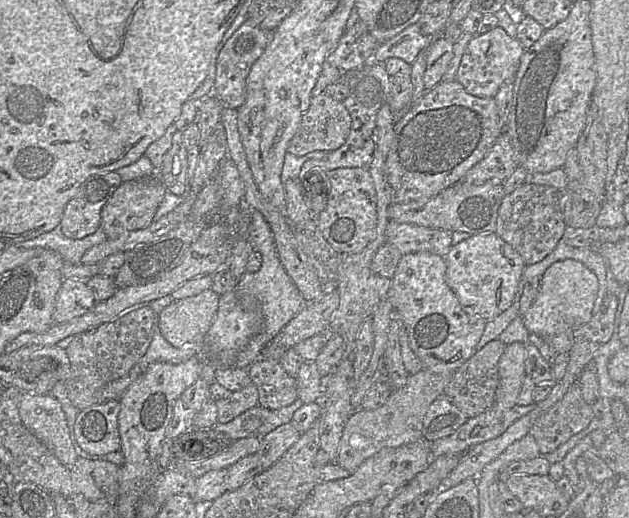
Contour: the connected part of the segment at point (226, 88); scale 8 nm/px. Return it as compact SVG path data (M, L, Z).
M248 19L232 34L216 59L213 93L221 100L238 109L245 100L246 82L253 63L264 52L273 38L274 30L260 28Z

